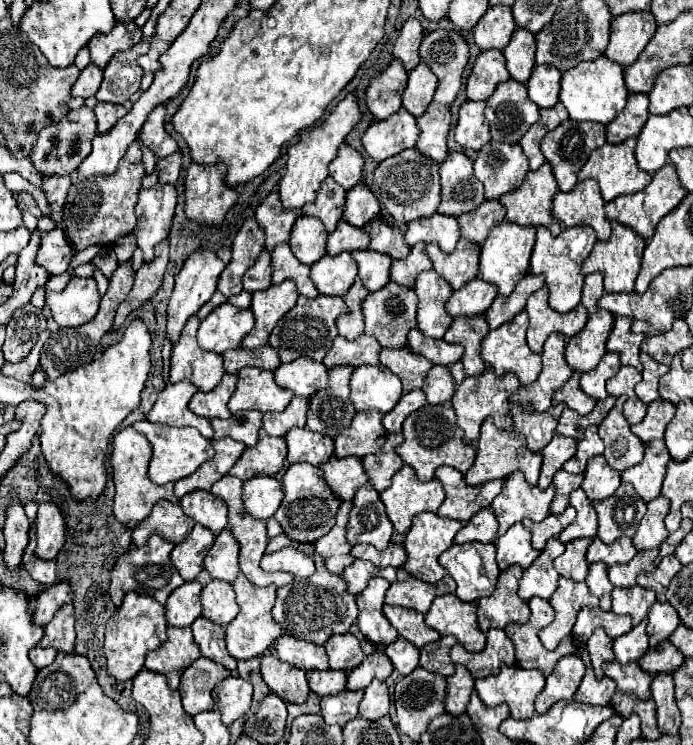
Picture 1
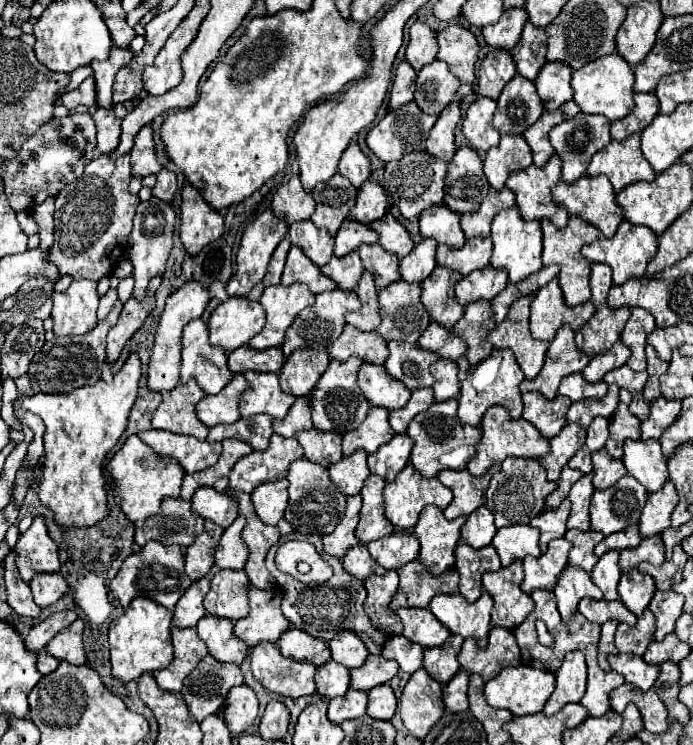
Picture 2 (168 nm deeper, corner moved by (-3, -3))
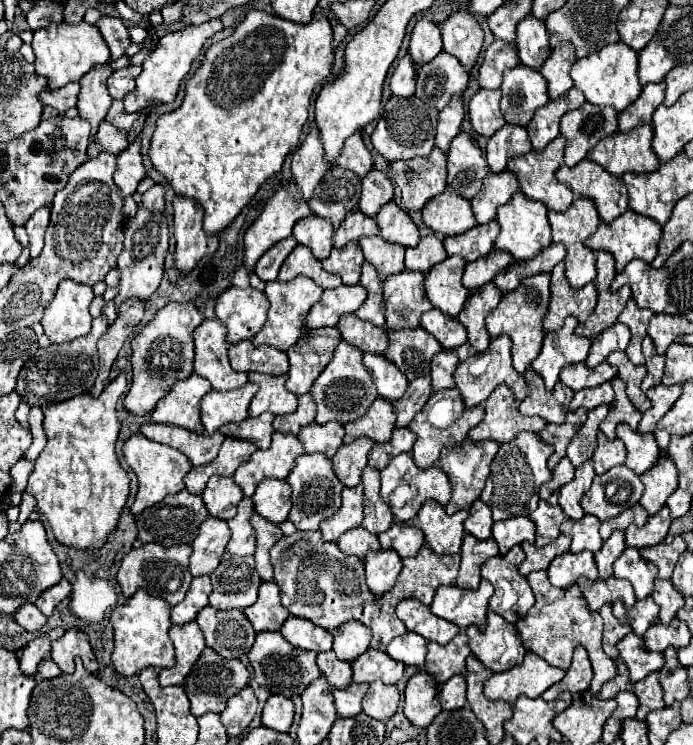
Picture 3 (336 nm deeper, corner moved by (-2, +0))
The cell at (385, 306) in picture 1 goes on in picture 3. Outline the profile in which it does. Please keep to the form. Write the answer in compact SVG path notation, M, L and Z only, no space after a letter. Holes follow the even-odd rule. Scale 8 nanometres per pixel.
M404 270L382 282L386 302L386 328L404 330L420 326L420 316L432 308L426 290L424 274Z

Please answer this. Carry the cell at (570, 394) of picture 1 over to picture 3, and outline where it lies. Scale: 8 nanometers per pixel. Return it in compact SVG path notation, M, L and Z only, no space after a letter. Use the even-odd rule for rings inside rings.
M576 362L576 364L568 364L566 368L562 368L560 382L576 392L576 390L600 386L600 384L612 380L616 376L616 372L618 372L618 368L608 362L602 362L596 368L588 368L586 362Z

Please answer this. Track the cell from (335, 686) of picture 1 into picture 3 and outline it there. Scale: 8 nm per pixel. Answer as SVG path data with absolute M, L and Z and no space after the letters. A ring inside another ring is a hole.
M332 650L318 654L318 668L322 670L322 674L328 678L328 682L334 688L346 688L352 682L352 666L350 666L350 662L338 660Z

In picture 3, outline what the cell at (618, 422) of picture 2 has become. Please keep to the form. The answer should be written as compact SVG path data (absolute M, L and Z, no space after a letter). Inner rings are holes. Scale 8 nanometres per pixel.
M618 376L612 378L612 388L614 388L614 392L616 392L614 402L610 404L608 416L600 422L600 430L602 430L610 440L616 438L616 426L618 426L620 422L630 424L630 428L636 430L636 428L638 428L638 422L640 422L640 418L642 418L642 414L640 414L640 412L632 406L632 402L628 400L628 396L626 396L626 384L624 384Z

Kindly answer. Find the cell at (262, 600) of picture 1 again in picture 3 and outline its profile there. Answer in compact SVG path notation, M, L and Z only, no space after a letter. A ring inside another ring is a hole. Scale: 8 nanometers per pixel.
M274 580L262 582L256 604L246 608L244 614L248 616L256 632L280 630L284 620L290 616L290 612L280 604L280 588Z

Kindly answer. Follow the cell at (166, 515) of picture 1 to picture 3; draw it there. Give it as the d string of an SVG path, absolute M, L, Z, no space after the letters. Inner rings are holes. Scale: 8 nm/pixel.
M182 490L178 494L166 496L162 502L146 508L142 514L136 516L138 526L138 540L142 544L156 542L162 546L176 546L176 544L192 544L198 536L200 524L208 518L208 510L202 502L202 496L190 494L188 490Z

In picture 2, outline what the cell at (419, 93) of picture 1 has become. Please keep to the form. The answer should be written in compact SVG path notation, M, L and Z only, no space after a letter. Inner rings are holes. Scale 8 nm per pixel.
M433 61L417 73L415 103L423 113L439 115L445 105L453 101L459 81L451 75L443 61Z

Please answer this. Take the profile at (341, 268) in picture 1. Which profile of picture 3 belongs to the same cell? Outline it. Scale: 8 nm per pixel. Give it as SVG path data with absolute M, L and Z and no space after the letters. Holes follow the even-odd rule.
M358 242L346 244L346 248L334 248L332 254L322 260L322 266L326 272L338 274L344 284L358 284L360 280L360 268L364 264L364 254Z

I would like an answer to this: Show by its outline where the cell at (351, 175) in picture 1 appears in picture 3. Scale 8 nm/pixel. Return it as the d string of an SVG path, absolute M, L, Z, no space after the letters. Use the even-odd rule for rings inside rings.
M354 132L344 142L344 148L342 148L340 156L336 158L336 164L342 166L342 168L348 168L352 172L356 172L360 178L364 178L372 170L372 164L374 164L372 162L372 154L364 146L360 132Z

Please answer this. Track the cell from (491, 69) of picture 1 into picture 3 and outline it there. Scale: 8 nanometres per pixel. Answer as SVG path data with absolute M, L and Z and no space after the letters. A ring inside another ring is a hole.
M494 40L486 54L484 54L484 62L480 66L480 88L490 88L496 90L502 84L502 74L508 68L514 68L520 64L518 58L518 48L516 44L508 44L502 40Z

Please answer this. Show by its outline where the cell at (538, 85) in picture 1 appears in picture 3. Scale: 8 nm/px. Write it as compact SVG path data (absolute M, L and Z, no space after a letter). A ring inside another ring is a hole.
M556 44L544 66L540 68L542 76L548 80L548 96L550 100L558 100L564 92L572 88L570 66L574 64L574 48L570 44Z

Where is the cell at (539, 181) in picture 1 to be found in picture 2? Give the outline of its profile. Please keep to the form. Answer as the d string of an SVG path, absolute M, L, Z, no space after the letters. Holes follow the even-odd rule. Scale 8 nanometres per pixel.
M553 155L545 167L527 167L513 173L505 187L517 197L519 213L525 221L549 219L555 227L565 227L569 215L555 205L551 197L551 187L561 179L561 161Z

